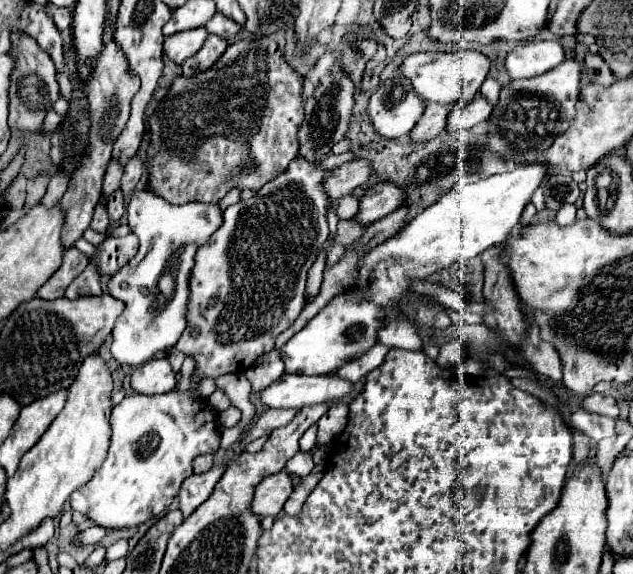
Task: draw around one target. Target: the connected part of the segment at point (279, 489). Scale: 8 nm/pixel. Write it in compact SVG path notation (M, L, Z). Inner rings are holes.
M285 471L273 473L269 477L265 477L257 487L255 487L255 495L251 501L251 511L257 517L277 517L283 511L285 501L289 499L293 491L293 483L291 477Z

